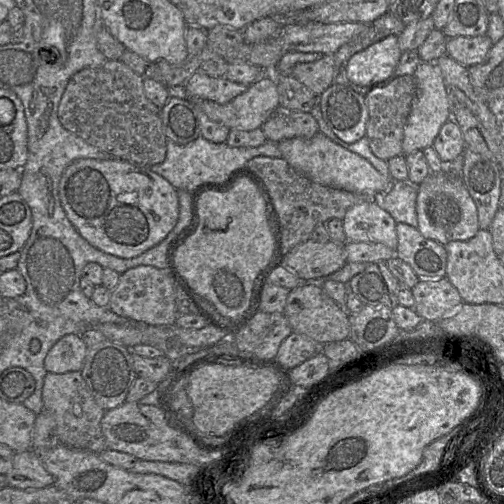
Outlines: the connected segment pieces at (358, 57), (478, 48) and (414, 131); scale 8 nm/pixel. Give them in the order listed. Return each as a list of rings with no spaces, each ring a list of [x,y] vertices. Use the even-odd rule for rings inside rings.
[[[390,35],[354,54],[346,76],[360,86],[380,85],[394,74],[402,53],[398,36]]]
[[[488,35],[466,37],[457,36],[447,41],[446,54],[469,68],[482,63],[493,44]]]
[[[423,61],[416,68],[413,76],[417,85],[417,96],[404,128],[402,141],[402,155],[404,156],[433,146],[443,124],[452,118],[450,92],[444,83],[440,68],[434,62]]]

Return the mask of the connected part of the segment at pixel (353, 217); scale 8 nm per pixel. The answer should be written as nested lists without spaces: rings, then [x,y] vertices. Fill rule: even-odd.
[[[369,200],[354,205],[342,219],[347,242],[380,243],[396,250],[398,238],[396,233],[396,221],[383,209],[379,200]]]

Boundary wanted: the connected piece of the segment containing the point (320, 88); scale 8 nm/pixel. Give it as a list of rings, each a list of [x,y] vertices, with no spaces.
[[[323,55],[316,61],[296,64],[290,74],[319,96],[333,84],[334,66],[334,55]]]

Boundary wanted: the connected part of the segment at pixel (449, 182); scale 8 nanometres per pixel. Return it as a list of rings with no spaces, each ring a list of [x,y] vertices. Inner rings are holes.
[[[445,167],[443,172],[431,175],[418,186],[416,213],[418,230],[427,239],[442,245],[451,241],[466,241],[474,237],[479,228],[477,207],[462,179],[450,174]]]

